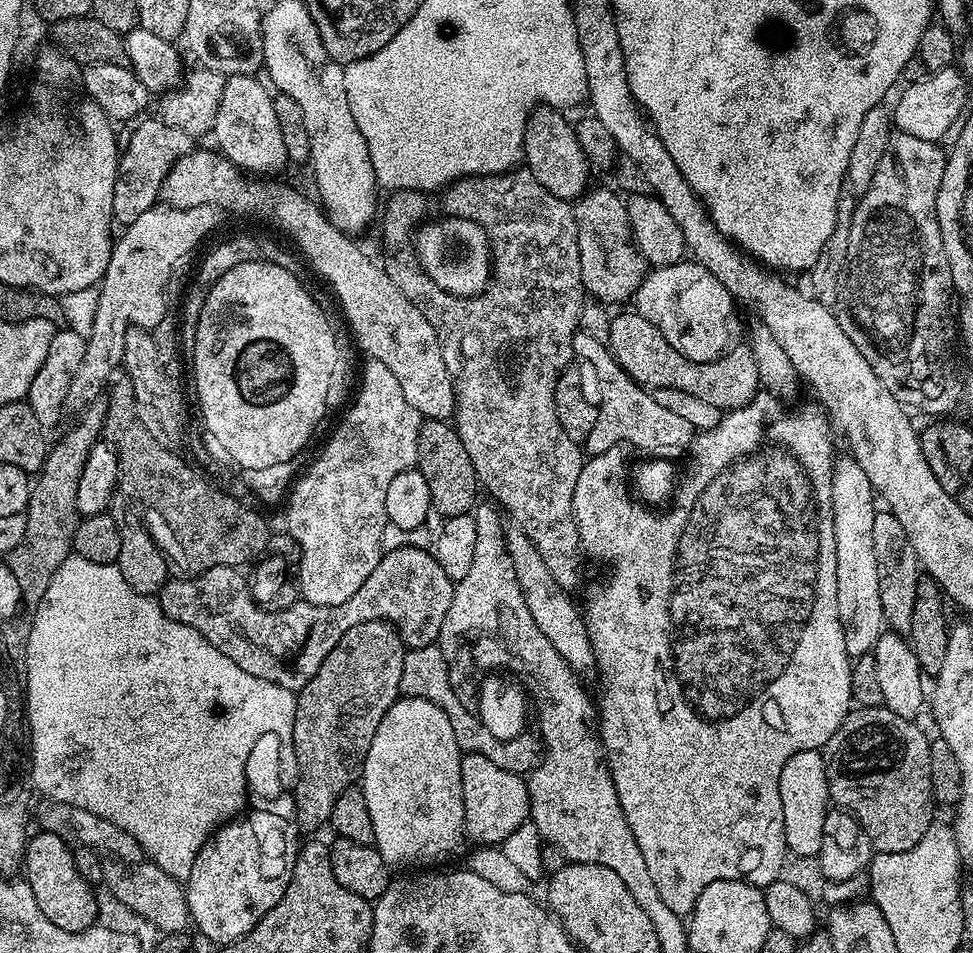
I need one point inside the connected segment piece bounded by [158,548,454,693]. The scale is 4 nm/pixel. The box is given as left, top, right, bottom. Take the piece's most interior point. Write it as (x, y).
(409, 589)

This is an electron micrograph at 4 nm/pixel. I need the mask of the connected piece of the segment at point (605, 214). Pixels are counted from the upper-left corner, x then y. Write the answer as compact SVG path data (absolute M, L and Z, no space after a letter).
M611 187L595 188L585 192L574 204L578 226L578 258L582 262L585 293L593 301L613 306L635 297L646 275L646 261L632 241L627 203Z

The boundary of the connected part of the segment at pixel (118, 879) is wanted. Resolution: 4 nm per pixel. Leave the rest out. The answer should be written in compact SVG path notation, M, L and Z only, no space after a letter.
M49 800L39 801L41 804L34 808L34 820L40 823L39 827L50 834L58 834L69 846L76 848L91 848L98 854L98 862L102 862L102 874L104 875L103 887L112 891L112 896L124 908L129 908L136 916L149 920L156 928L161 928L161 933L184 932L190 924L188 914L188 900L184 896L184 888L181 881L168 876L164 870L147 856L142 846L126 830L114 826L114 822L106 822L106 818L98 818L98 814L90 814L90 810L82 810L78 806L70 806L66 802Z

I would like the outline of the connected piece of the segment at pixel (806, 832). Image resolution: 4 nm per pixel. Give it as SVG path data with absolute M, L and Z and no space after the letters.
M802 750L794 754L794 758L790 758L786 766L782 766L780 793L788 852L796 856L819 857L822 846L822 826L826 822L826 814L830 811L823 751Z

